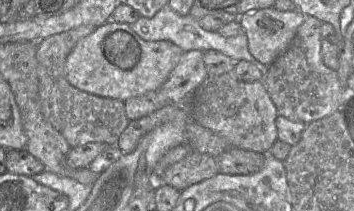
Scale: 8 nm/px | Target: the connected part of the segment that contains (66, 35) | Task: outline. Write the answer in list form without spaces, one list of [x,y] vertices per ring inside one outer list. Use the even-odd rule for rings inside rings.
[[[82,25],[52,35],[37,44],[37,74],[42,111],[70,147],[95,142],[115,145],[130,122],[123,101],[81,91],[72,86],[65,77],[65,63],[68,55],[81,39],[93,33],[96,28],[92,25]]]

